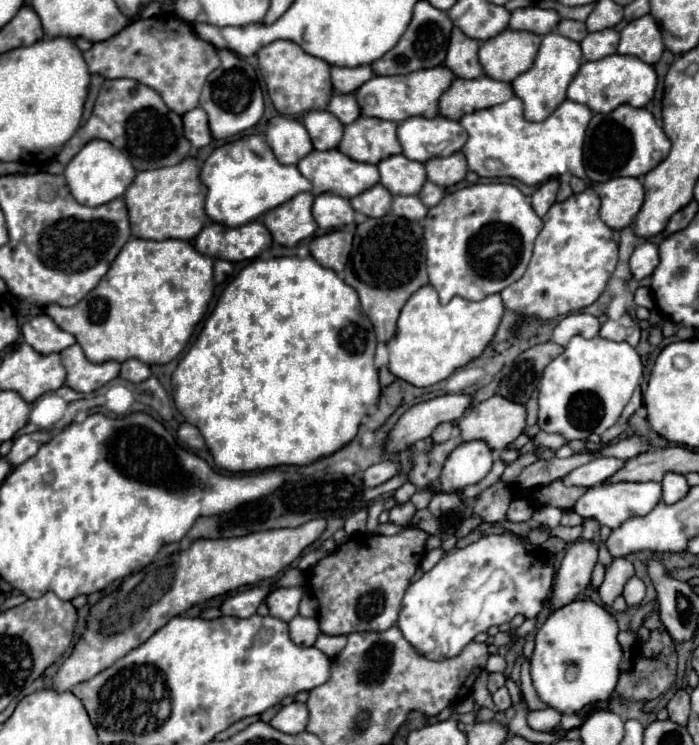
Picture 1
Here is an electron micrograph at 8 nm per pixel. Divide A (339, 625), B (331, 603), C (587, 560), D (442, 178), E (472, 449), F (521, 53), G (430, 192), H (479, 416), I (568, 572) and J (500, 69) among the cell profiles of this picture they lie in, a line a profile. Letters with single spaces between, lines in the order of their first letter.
A B
C I
D
E
F J
G
H

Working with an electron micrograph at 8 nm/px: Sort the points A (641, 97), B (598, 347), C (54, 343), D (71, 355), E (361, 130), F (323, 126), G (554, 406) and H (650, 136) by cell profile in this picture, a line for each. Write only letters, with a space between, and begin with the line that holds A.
A
B G
C
D
E
F
H

